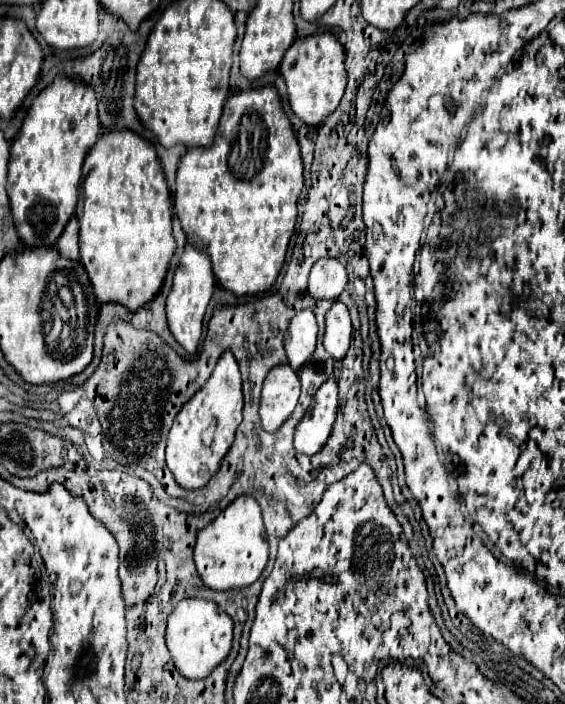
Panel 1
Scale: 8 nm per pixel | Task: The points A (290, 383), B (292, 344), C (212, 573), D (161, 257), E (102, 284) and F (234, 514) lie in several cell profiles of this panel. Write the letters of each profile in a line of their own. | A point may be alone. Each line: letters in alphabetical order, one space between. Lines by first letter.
A
B
C F
D E

